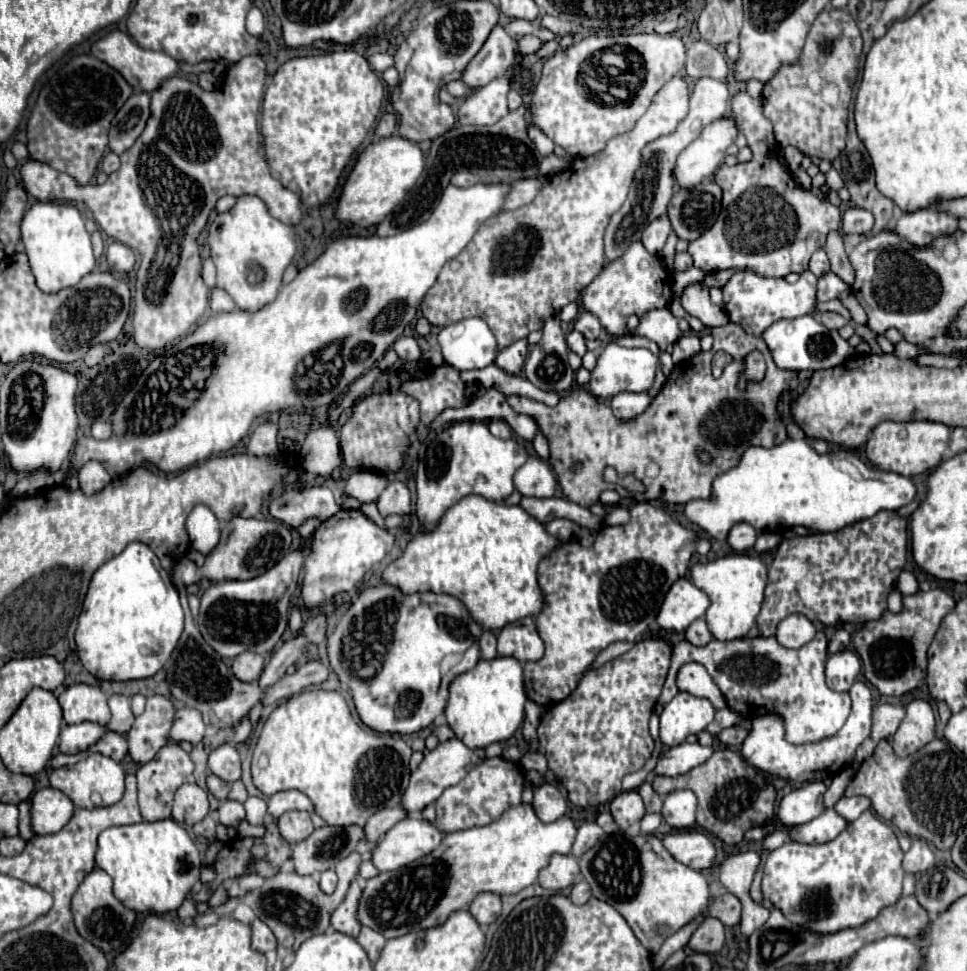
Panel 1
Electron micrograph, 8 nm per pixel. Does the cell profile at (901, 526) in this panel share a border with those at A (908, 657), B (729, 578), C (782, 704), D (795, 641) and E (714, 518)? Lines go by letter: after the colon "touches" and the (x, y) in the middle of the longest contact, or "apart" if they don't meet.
A: touches (873, 619)
B: touches (763, 595)
C: touches (764, 636)
D: touches (792, 614)
E: touches (854, 522)

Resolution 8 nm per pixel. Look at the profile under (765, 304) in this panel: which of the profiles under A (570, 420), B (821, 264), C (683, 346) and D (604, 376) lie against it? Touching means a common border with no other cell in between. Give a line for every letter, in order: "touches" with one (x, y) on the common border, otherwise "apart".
A: touches (744, 330)
B: touches (812, 273)
C: apart
D: apart

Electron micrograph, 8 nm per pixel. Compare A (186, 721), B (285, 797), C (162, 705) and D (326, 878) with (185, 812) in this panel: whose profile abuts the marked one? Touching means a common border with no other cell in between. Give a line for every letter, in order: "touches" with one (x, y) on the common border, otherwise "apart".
A: apart
B: apart
C: apart
D: apart

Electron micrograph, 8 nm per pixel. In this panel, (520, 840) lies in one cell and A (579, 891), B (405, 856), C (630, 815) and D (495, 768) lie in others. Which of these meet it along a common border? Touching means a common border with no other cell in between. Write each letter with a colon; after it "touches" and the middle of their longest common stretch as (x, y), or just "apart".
A: apart
B: touches (414, 860)
C: apart
D: touches (485, 824)

